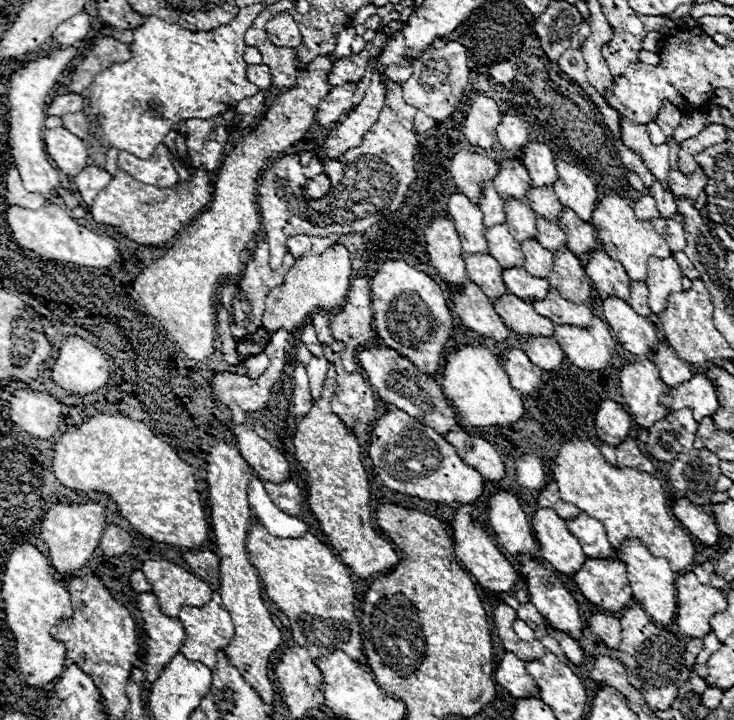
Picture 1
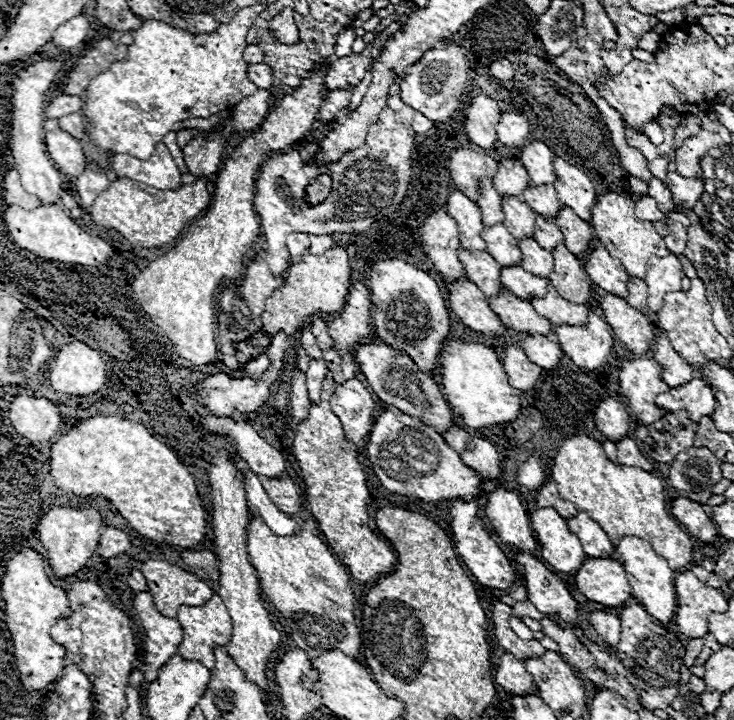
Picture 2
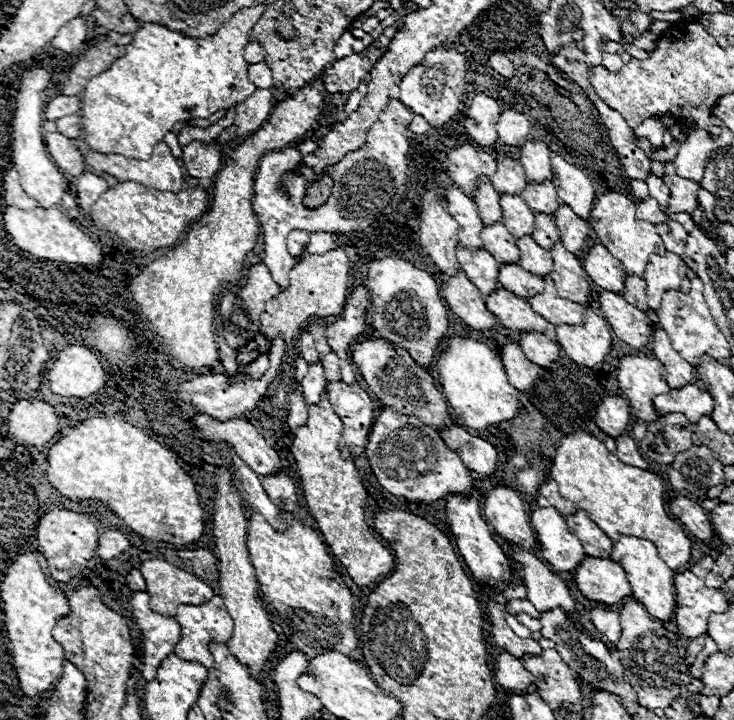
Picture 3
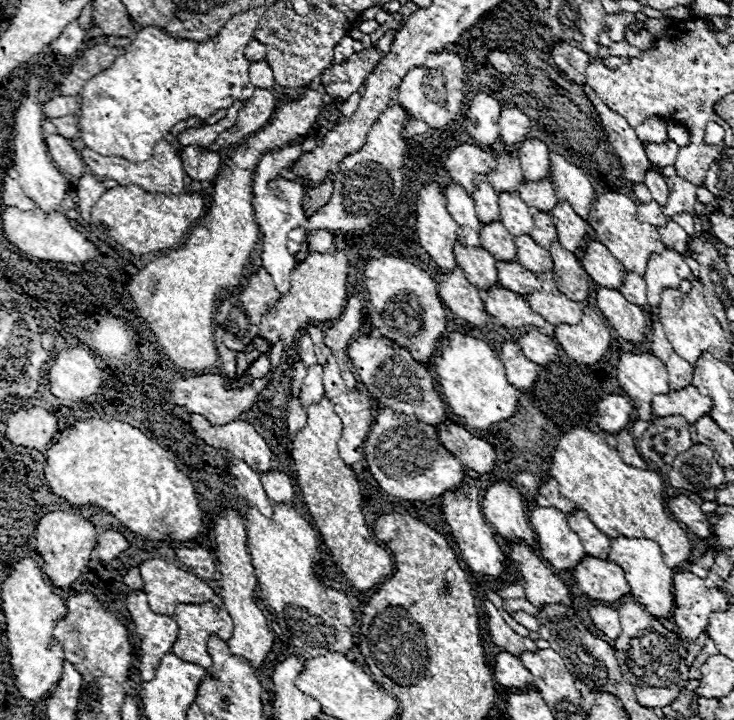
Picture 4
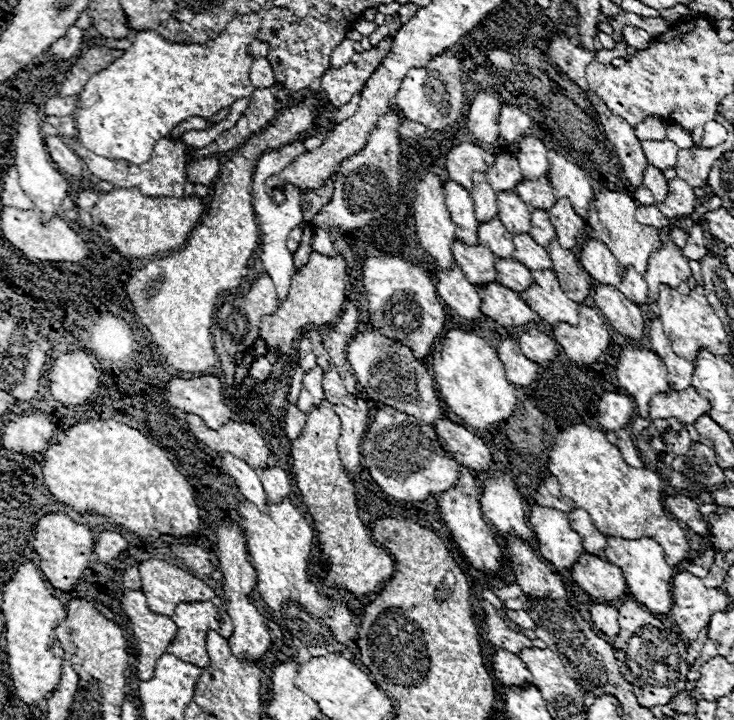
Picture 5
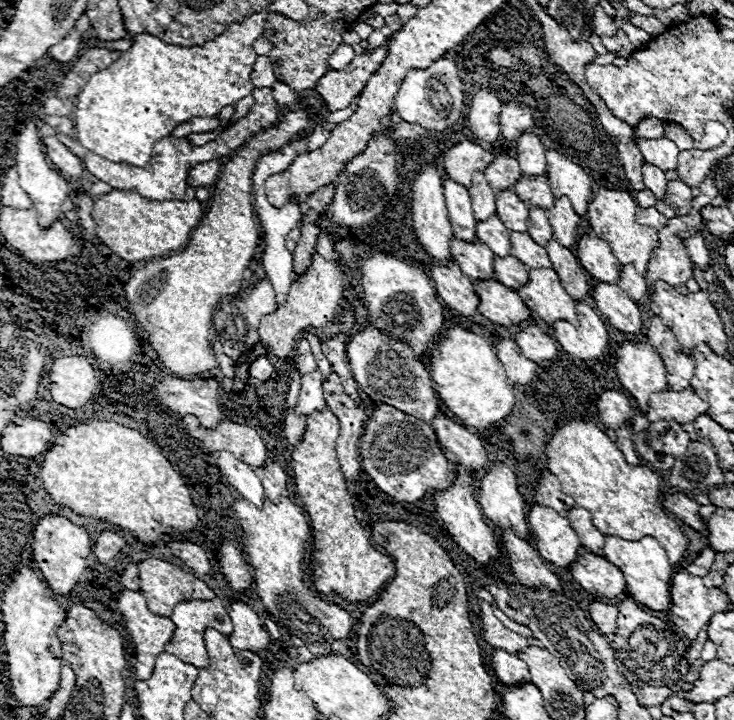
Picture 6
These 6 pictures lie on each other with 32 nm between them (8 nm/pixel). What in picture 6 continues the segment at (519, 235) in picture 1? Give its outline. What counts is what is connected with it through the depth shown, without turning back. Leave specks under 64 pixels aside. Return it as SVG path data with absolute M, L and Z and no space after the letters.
M512 190L496 192L496 214L506 224L508 230L526 232L528 230L528 208Z

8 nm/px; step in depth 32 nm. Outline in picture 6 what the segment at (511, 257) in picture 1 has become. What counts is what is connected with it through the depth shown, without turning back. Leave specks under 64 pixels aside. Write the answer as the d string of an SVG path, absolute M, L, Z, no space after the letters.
M492 214L488 220L476 224L476 238L482 240L496 256L508 256L510 254L510 232L500 222L496 214Z

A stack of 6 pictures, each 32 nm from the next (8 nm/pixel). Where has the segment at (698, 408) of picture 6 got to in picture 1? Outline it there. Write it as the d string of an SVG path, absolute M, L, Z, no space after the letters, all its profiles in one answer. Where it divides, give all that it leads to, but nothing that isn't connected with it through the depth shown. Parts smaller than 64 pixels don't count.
M696 374L686 384L680 384L670 390L670 394L660 396L660 404L670 410L688 408L694 414L694 420L702 420L702 416L712 416L718 408L718 398L712 382L704 374Z

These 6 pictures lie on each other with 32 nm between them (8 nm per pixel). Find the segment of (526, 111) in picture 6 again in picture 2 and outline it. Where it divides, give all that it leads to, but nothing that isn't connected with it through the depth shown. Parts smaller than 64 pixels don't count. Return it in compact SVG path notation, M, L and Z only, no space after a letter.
M502 112L500 122L496 126L496 132L498 132L498 140L504 146L516 146L516 148L520 148L526 142L526 138L528 138L530 124L528 124L528 120L522 114Z

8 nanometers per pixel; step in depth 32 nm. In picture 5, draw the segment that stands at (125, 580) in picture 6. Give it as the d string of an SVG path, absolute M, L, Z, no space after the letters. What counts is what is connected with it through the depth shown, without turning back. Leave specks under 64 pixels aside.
M130 566L126 568L124 576L122 576L122 584L128 588L128 590L140 590L142 584L140 584L140 572L136 566Z

